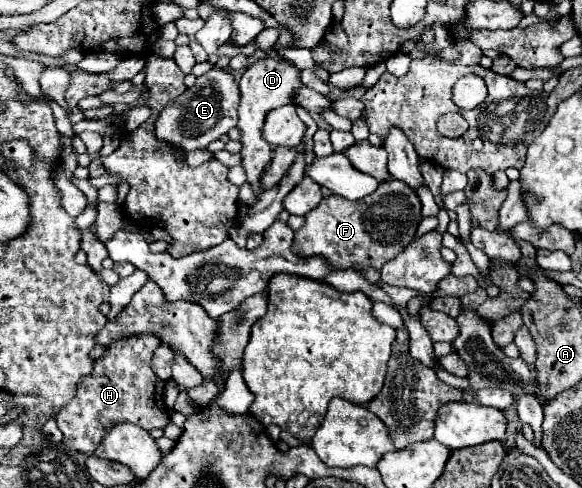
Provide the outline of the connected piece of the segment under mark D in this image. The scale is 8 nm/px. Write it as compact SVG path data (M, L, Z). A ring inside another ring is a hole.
M266 50L266 56L256 60L250 68L246 68L244 76L240 78L240 92L242 92L242 100L240 100L240 108L238 108L238 128L242 132L240 142L244 144L242 154L242 166L246 170L248 182L252 184L254 192L258 194L260 190L260 174L266 170L266 166L272 160L272 146L268 142L264 142L262 138L262 124L264 124L264 116L266 112L290 104L292 102L292 94L296 94L296 90L302 86L300 82L300 70L296 68L294 62L286 60L284 56L280 56L278 50Z

